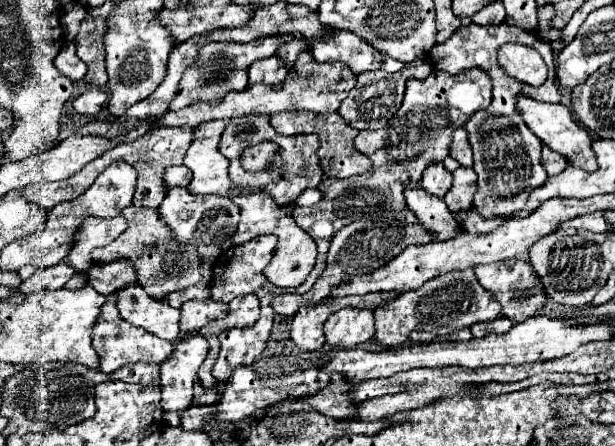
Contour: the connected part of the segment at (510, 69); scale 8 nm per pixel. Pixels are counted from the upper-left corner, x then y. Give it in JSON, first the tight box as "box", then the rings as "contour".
{"box":[498,43,548,87],"contour":[[[504,43],[498,49],[498,65],[506,75],[532,87],[542,85],[547,79],[548,69],[540,53],[526,45]]]}

